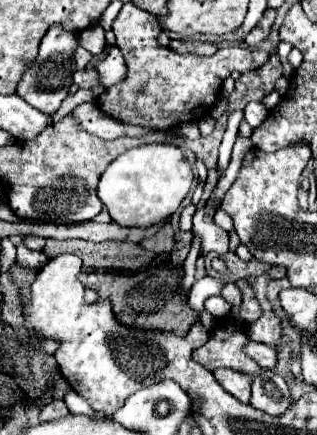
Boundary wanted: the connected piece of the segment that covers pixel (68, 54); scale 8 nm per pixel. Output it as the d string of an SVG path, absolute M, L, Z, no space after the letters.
M52 26L46 36L40 42L40 54L36 58L36 64L24 72L24 76L18 82L16 94L26 100L32 108L40 110L42 114L54 116L58 112L58 108L62 106L64 98L68 96L70 84L72 84L72 74L76 70L74 64L74 48L78 46L78 34L70 34L66 30L62 30L60 26Z

